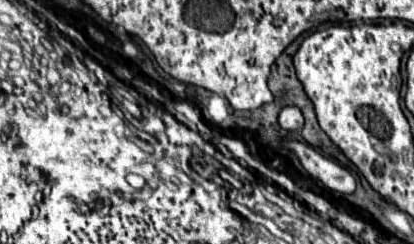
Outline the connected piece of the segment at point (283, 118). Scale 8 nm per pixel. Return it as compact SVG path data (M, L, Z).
M283 107L283 111L279 113L279 125L285 131L297 131L303 127L303 123L305 123L305 119L303 119L303 113L299 107Z

